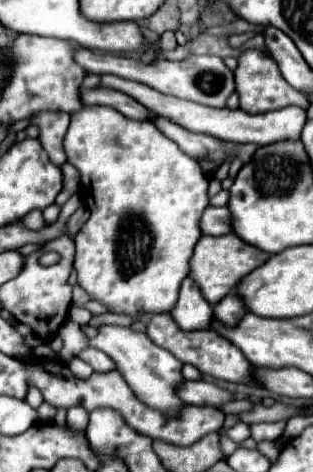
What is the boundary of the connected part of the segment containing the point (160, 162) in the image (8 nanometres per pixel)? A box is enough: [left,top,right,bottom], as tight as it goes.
[63,106,209,320]

